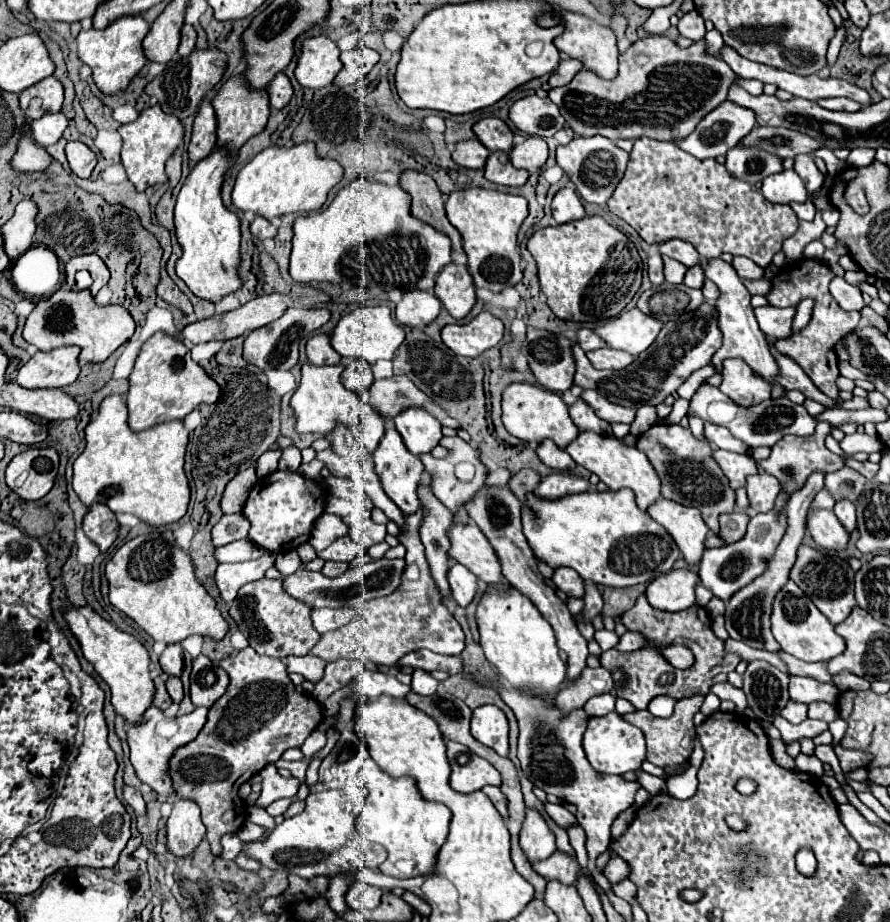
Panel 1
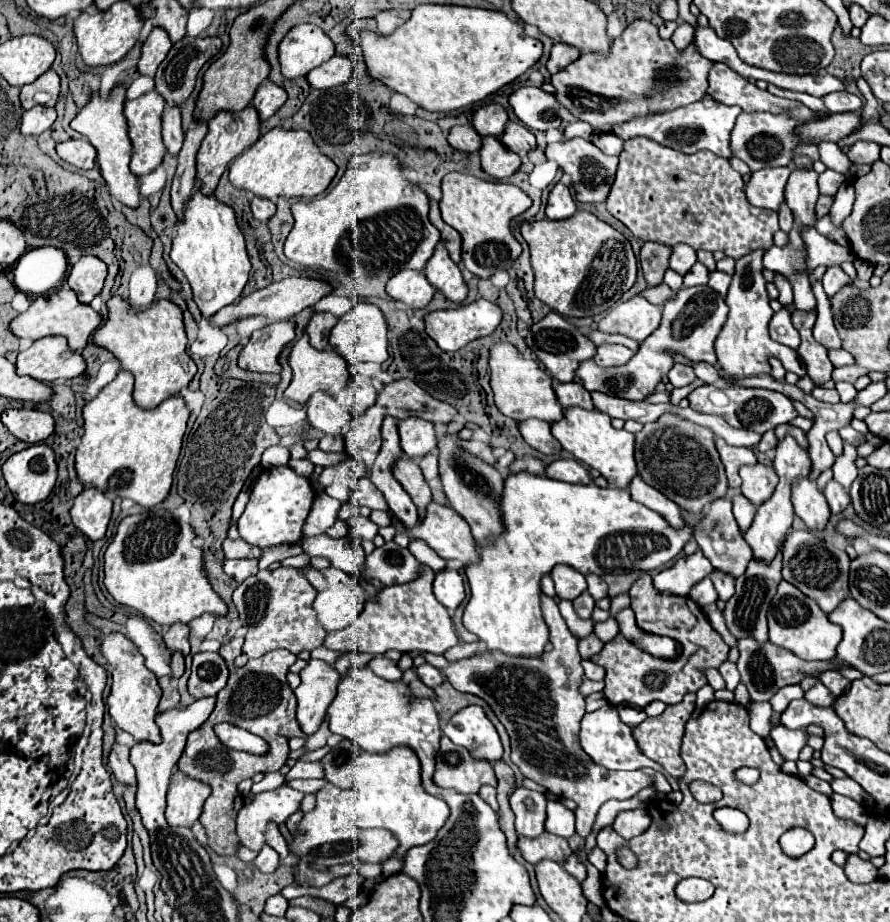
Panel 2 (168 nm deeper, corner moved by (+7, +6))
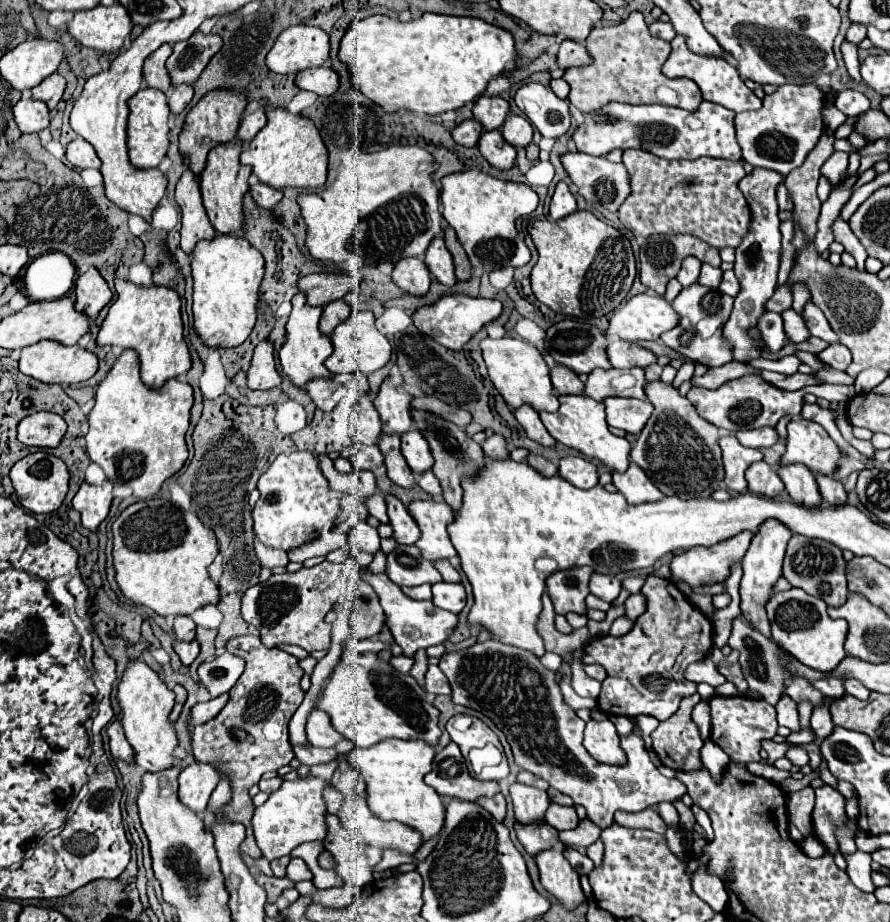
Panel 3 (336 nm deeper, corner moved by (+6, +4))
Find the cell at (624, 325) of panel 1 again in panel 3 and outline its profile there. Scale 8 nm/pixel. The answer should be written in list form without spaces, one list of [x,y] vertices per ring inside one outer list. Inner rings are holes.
[[[635,295],[613,313],[609,333],[619,335],[623,341],[655,341],[677,323],[679,313],[665,297]]]

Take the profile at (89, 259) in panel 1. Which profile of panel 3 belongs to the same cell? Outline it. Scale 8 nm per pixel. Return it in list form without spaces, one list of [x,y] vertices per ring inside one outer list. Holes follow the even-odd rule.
[[[95,267],[79,275],[75,283],[75,309],[79,313],[95,317],[107,303],[111,303],[111,299],[113,291],[109,289],[109,285]]]

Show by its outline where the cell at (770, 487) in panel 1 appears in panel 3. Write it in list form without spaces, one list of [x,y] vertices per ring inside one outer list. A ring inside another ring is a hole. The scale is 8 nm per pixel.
[[[765,461],[753,463],[745,471],[745,477],[747,477],[747,483],[749,483],[749,491],[765,495],[765,497],[779,497],[785,489],[779,475]]]

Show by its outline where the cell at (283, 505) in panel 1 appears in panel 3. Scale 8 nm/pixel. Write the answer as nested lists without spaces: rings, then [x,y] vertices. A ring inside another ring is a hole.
[[[313,451],[281,453],[259,477],[257,491],[261,495],[253,507],[255,535],[261,543],[283,551],[291,551],[303,543],[315,541],[321,527],[327,521],[333,521],[341,511],[339,493],[331,491],[329,481],[321,473],[317,453]]]

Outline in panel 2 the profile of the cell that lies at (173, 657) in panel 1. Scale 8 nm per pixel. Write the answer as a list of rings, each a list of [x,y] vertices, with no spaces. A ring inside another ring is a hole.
[[[176,623],[174,627],[170,627],[170,629],[164,633],[164,645],[166,645],[172,653],[180,651],[182,655],[188,655],[188,653],[190,653],[190,645],[188,645],[188,625]]]

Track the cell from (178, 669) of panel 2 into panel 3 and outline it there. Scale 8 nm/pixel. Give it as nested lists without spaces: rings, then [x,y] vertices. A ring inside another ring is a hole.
[[[177,641],[173,645],[173,649],[181,657],[183,665],[191,665],[195,661],[195,657],[199,655],[199,651],[201,651],[201,647],[199,647],[197,641]]]

